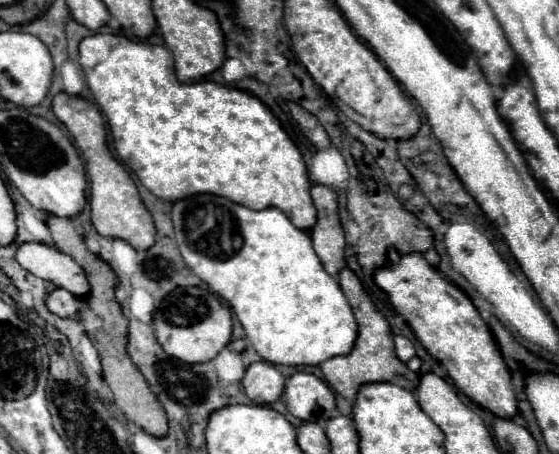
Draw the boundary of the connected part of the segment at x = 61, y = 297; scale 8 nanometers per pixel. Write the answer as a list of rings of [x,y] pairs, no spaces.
[[[55,289],[47,297],[47,307],[51,313],[63,319],[79,319],[79,299],[65,289]]]

